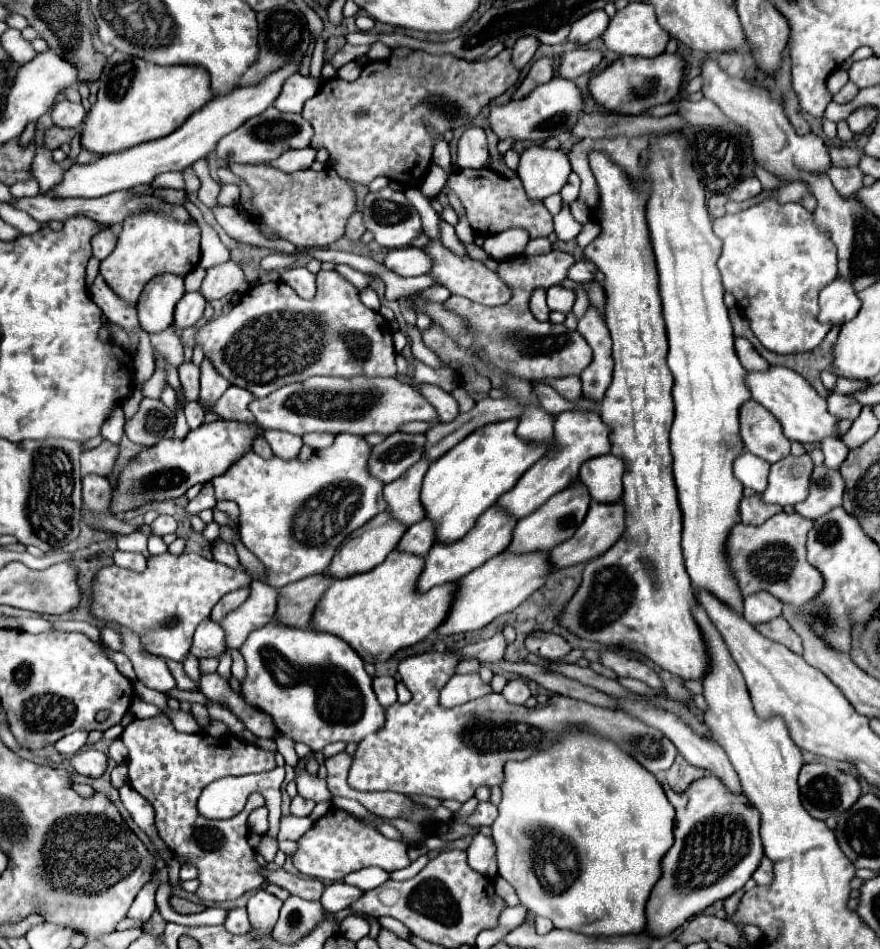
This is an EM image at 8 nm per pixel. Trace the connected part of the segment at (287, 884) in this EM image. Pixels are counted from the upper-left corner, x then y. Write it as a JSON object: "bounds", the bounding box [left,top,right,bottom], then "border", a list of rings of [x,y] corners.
{"bounds":[262,868,324,902],"border":[[[282,868],[280,870],[262,870],[264,872],[264,878],[270,882],[270,884],[278,884],[280,888],[286,888],[290,894],[298,896],[298,898],[304,898],[304,900],[312,900],[312,902],[318,902],[322,898],[322,892],[324,892],[324,884],[316,878],[300,878],[300,876],[294,876],[294,874],[288,874],[284,872]]]}

